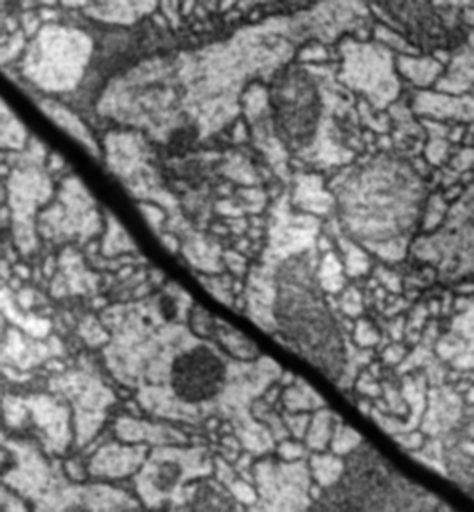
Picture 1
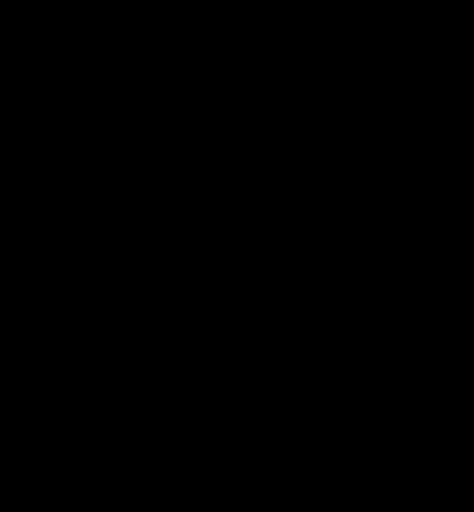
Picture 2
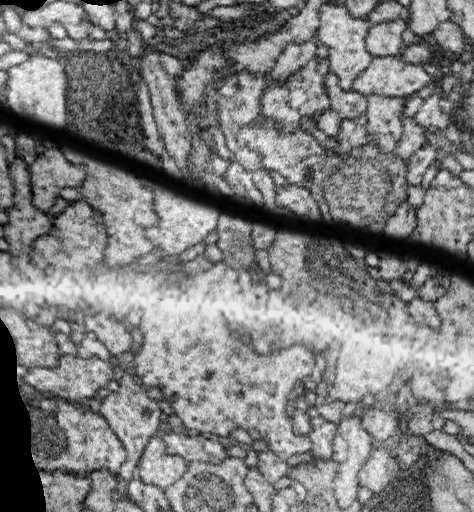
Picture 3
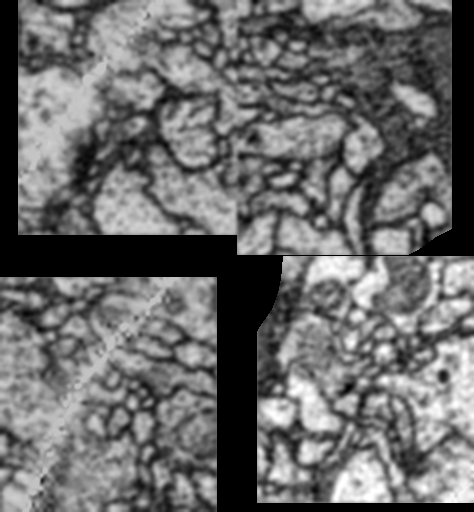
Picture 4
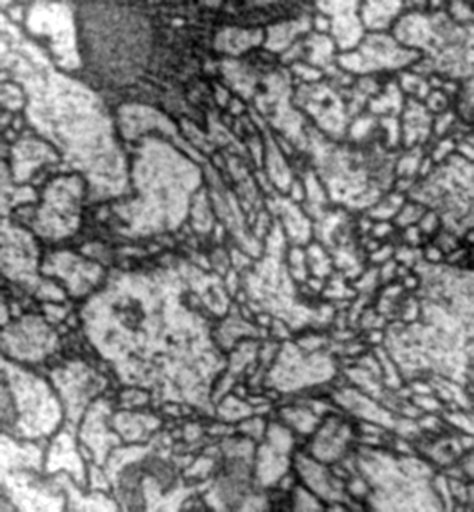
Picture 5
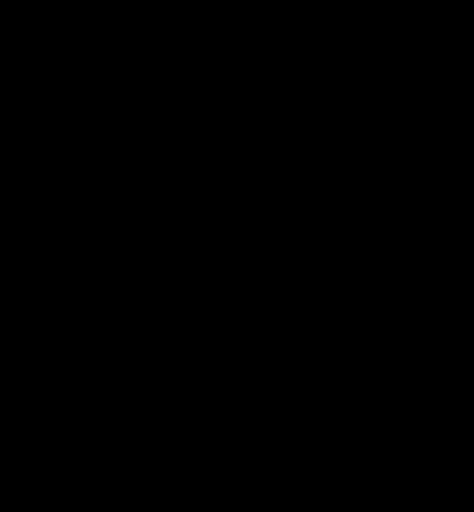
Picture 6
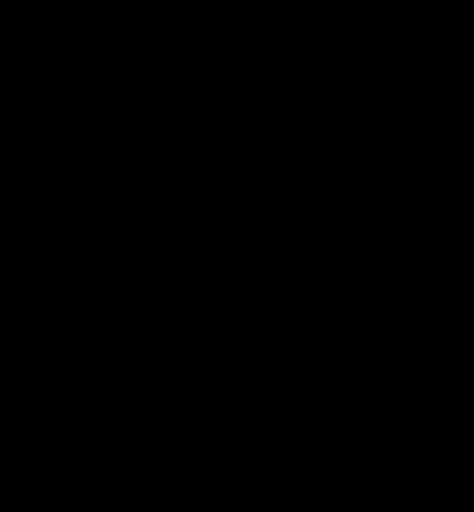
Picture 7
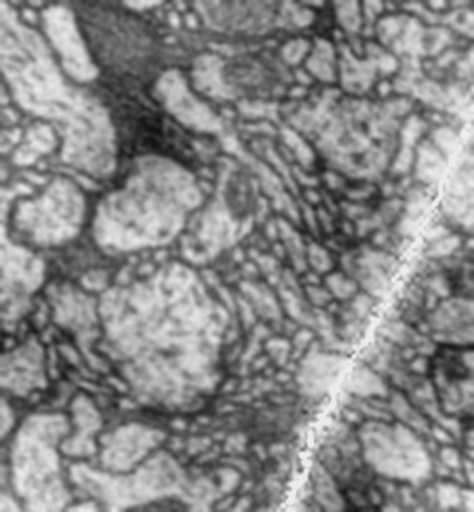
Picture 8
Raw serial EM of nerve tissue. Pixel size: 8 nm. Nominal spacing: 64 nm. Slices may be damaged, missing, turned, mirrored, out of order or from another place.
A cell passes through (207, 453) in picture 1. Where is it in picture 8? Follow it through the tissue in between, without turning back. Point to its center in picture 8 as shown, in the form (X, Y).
(159, 482)

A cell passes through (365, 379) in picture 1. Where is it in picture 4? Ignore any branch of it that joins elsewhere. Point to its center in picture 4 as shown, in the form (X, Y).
(75, 326)

